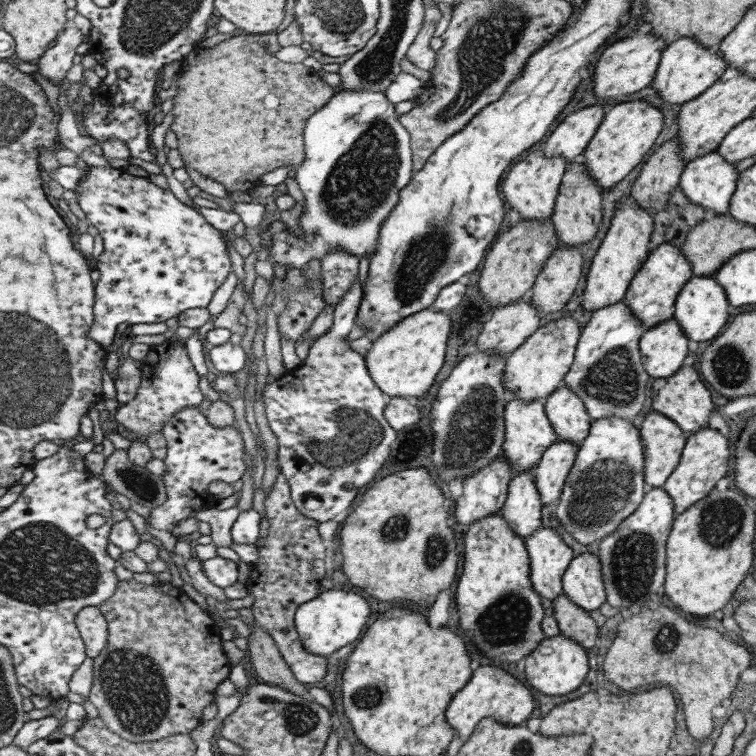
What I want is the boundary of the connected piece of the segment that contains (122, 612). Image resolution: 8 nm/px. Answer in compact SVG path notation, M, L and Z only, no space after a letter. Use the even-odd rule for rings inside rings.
M133 579L127 580L127 582L118 582L115 592L107 601L103 601L98 609L104 616L107 625L107 640L105 648L92 659L93 678L91 688L86 696L97 709L98 717L111 732L134 743L156 741L172 734L188 734L192 728L199 724L201 710L214 699L215 687L227 678L231 667L222 650L219 631L213 619L194 601L191 601L181 588L171 586L170 583L145 586L145 584L139 584Z

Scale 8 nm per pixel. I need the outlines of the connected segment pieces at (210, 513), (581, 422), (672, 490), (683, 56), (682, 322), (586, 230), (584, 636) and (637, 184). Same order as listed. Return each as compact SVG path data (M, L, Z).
M235 504L224 510L217 510L214 507L199 510L193 515L193 519L209 525L211 544L217 548L217 546L229 547L231 545L231 526L237 516L239 516L239 510Z
M562 383L543 399L543 410L549 419L557 440L579 444L586 436L591 418L585 412L580 398Z
M709 426L687 434L679 462L661 486L671 497L674 515L683 513L689 506L707 496L707 493L715 486L715 482L726 476L727 460L729 460L729 448L725 434Z
M681 38L667 45L660 54L659 64L649 86L657 96L669 105L682 105L690 99L699 97L726 70L727 63L714 48L701 47L696 39Z
M692 275L692 277L681 287L674 302L672 318L677 321L683 334L693 342L705 342L715 338L724 328L729 308L724 290L713 275Z
M576 159L569 164L569 170L564 172L561 183L558 188L557 196L554 200L554 207L550 221L552 222L556 238L558 238L559 246L575 246L583 245L589 242L601 225L601 193L603 189L597 186L595 181L589 177L585 164Z
M563 593L552 600L552 605L552 617L559 633L585 649L591 648L598 637L598 628L588 612L569 602Z
M676 136L660 145L644 162L630 187L631 198L651 216L665 206L670 193L678 188L685 166L679 151L680 142Z

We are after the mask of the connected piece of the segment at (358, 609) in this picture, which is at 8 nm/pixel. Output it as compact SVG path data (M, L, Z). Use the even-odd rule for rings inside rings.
M336 586L297 606L293 620L305 651L325 657L345 644L355 643L359 634L363 632L362 626L365 626L367 618L369 618L369 604L365 598L353 592L344 592Z

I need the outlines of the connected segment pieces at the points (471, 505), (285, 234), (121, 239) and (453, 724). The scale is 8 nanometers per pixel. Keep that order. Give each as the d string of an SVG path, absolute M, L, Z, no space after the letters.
M502 452L485 468L461 478L462 492L453 508L457 524L471 525L499 513L511 478L510 465Z
M370 90L335 91L329 102L311 114L305 121L303 140L304 157L295 168L294 180L306 202L305 212L300 214L298 224L303 230L303 239L293 236L287 225L278 218L269 223L266 230L271 241L269 258L281 264L282 270L295 268L303 272L309 260L321 260L325 253L341 249L358 256L372 256L376 249L376 240L381 222L395 206L398 192L409 184L412 178L412 154L410 136L398 121L394 105L386 100L382 92Z
M91 166L86 168L84 175L81 177L81 182L77 184L75 191L78 194L78 205L83 211L89 223L95 226L99 236L102 238L102 252L97 257L97 267L100 275L98 281L94 284L94 303L92 306L93 323L89 327L88 336L91 340L99 343L103 349L108 348L114 339L114 331L118 324L151 324L165 322L169 318L177 318L183 310L188 308L203 308L207 305L215 289L225 280L225 276L229 274L231 265L227 249L219 231L213 228L196 210L182 204L169 189L161 189L159 186L152 184L147 177L138 178L128 174L126 170L117 168L95 168Z
M481 666L474 670L465 686L461 687L449 701L444 712L448 725L454 730L459 740L466 741L475 725L482 718L492 718L507 726L524 724L533 710L531 689L517 679L513 679L506 671L497 666Z

